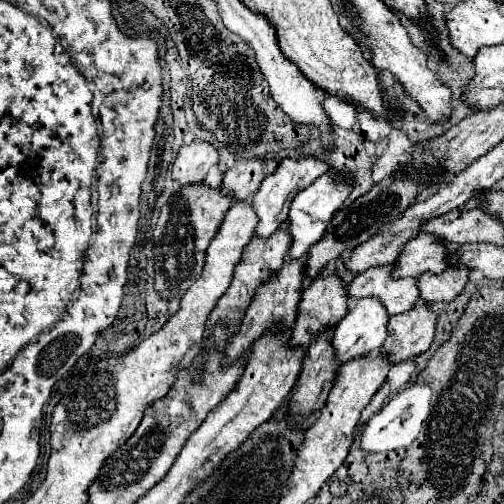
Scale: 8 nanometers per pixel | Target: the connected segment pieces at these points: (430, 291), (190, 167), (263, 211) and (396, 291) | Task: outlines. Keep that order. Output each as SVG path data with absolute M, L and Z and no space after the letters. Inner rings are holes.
M449 266L445 272L439 274L429 272L425 276L419 276L419 292L421 298L429 304L437 304L443 300L449 302L463 292L467 280L469 280L469 272L465 272L465 268Z
M193 140L191 144L185 144L175 162L173 162L173 180L177 180L181 186L185 184L199 184L205 180L209 168L219 160L219 152L213 144L205 140Z
M307 154L307 156L301 156L301 158L283 158L279 162L277 170L263 180L261 188L253 196L253 208L255 208L255 212L259 216L259 224L255 228L255 234L263 236L263 238L267 238L269 234L273 234L285 222L285 216L289 212L289 204L291 204L293 196L297 192L301 192L303 188L307 188L313 180L317 180L327 170L329 170L329 162L319 160L317 156L309 156Z
M385 264L385 268L367 268L357 274L347 292L351 298L381 298L389 314L407 312L421 302L417 300L417 280L393 278L393 264Z

